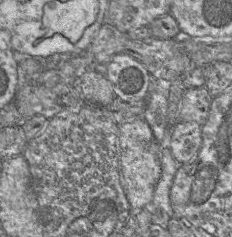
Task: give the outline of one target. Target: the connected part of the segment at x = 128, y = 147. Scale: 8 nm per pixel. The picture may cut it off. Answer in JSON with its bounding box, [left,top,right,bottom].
[119,118,161,211]

